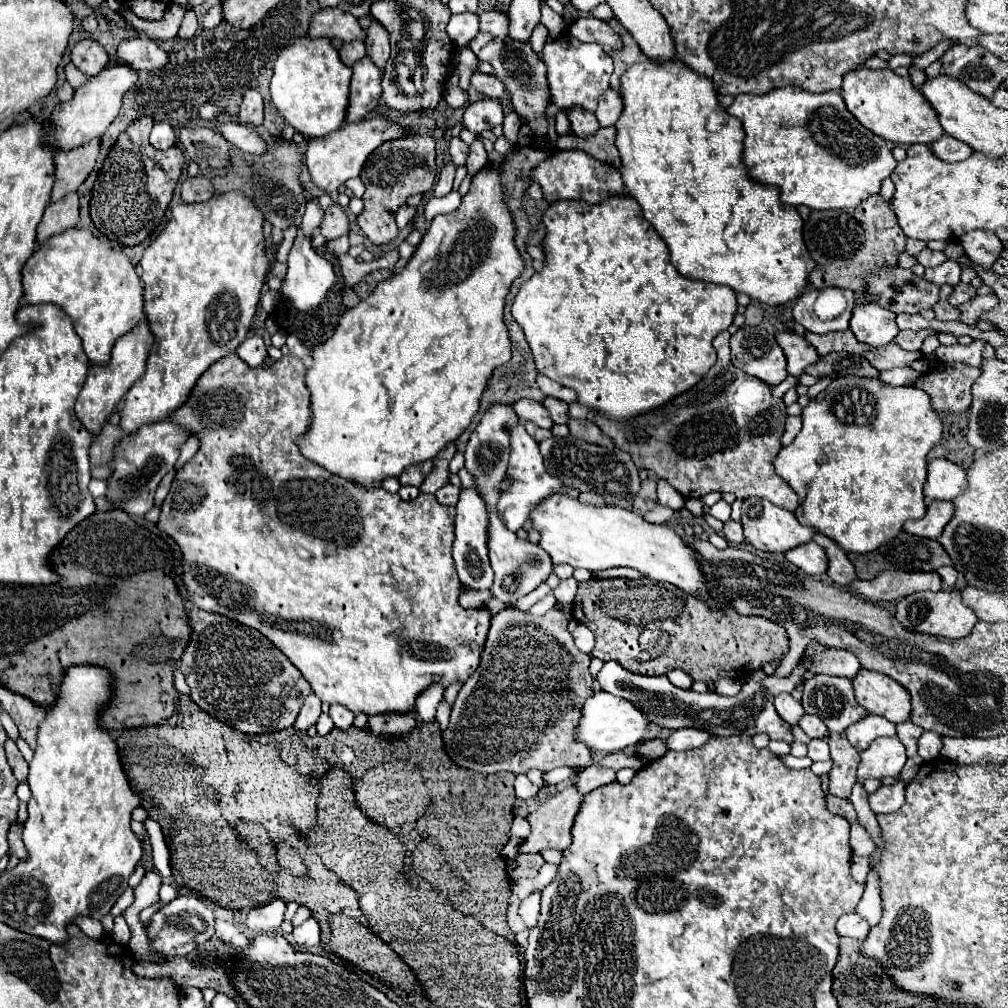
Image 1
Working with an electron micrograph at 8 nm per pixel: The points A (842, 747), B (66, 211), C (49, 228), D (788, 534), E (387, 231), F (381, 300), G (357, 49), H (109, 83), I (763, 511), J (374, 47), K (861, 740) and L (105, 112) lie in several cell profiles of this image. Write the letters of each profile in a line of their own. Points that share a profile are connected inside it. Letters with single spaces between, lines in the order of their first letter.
A
B C
D I
E
F
G
H L
J
K

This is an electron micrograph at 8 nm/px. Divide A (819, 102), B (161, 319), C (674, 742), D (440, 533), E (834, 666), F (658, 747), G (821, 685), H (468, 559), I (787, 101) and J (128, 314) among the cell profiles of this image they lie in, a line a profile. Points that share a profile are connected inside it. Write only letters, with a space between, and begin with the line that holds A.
A I
B
C
D
E
F
G
H
J

